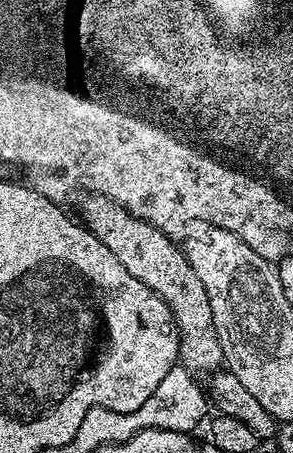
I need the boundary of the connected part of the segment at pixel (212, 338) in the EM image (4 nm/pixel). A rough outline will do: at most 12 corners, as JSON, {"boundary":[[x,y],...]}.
{"boundary":[[103,194],[86,229],[152,292],[178,326],[178,362],[223,365],[208,292],[185,249]]}

